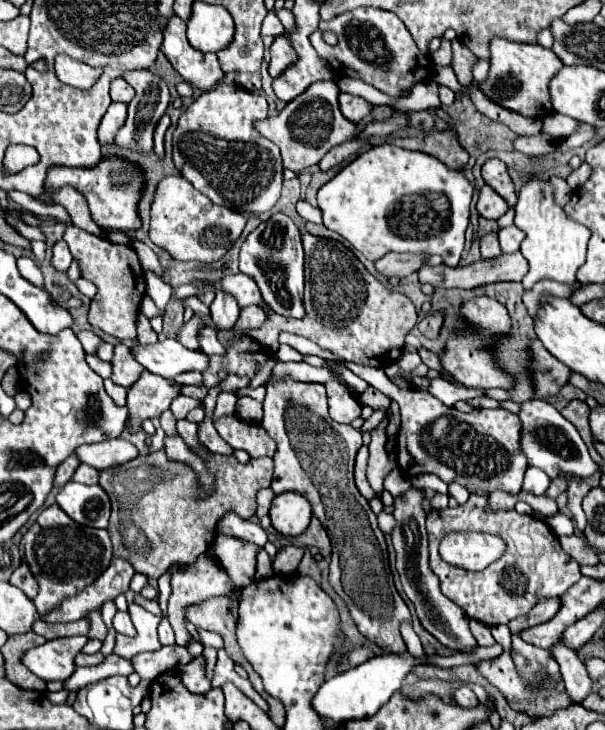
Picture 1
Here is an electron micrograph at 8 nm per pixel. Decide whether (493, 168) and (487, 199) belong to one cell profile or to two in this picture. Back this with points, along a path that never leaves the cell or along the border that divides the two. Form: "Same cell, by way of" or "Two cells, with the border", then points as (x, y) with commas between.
Two cells, with the border (486, 185), (491, 186), (500, 196), (502, 196), (502, 198), (504, 198), (504, 200), (506, 200), (506, 202), (511, 207)

